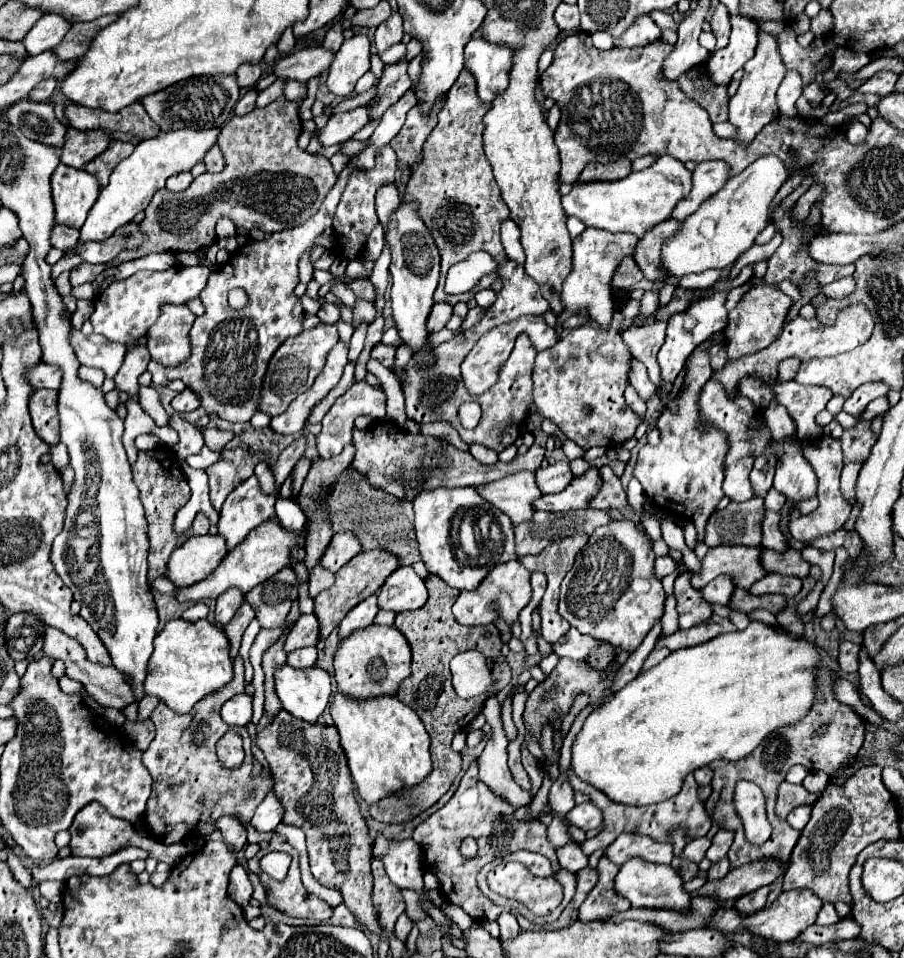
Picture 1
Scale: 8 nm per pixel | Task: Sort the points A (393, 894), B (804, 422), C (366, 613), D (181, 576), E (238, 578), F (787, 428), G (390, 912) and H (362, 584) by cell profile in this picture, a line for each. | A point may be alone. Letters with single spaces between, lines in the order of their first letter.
A G
B
C
D
E
F
H

